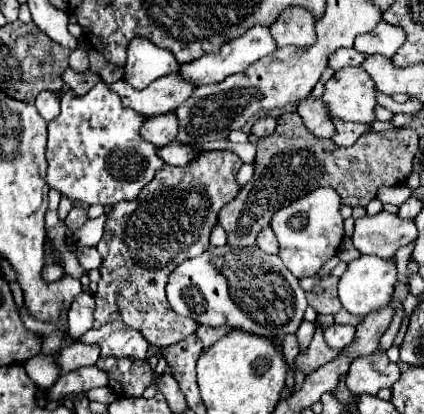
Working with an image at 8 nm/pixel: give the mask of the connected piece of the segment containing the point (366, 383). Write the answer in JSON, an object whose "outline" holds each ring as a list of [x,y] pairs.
{"outline":[[[390,327],[380,345],[380,353],[372,353],[368,357],[358,357],[346,375],[346,387],[352,389],[354,395],[376,395],[382,387],[392,387],[400,377],[400,369],[396,363],[390,363],[386,357],[386,349],[392,345],[392,337],[398,329]]]}

